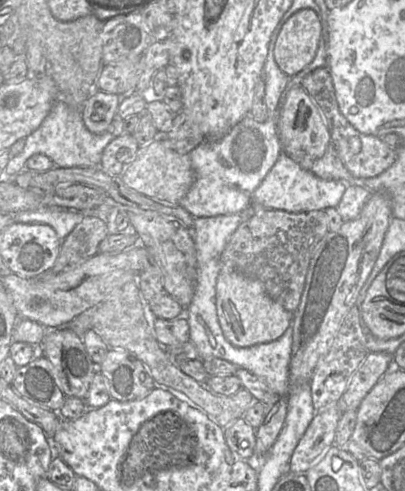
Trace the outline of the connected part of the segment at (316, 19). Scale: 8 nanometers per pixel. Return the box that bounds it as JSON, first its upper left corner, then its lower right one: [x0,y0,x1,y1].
[274,9,322,85]

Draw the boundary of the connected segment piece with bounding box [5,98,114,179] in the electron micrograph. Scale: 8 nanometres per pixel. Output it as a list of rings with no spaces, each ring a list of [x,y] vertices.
[[[55,98],[50,112],[40,126],[24,139],[22,152],[10,158],[5,168],[6,179],[13,178],[26,169],[27,160],[34,154],[49,157],[56,167],[100,168],[102,153],[113,138],[110,131],[98,135],[91,133],[84,124],[80,108],[70,107]]]

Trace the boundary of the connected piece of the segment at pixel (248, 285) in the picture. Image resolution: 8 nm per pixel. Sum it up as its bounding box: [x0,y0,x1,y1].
[216,267,293,347]

